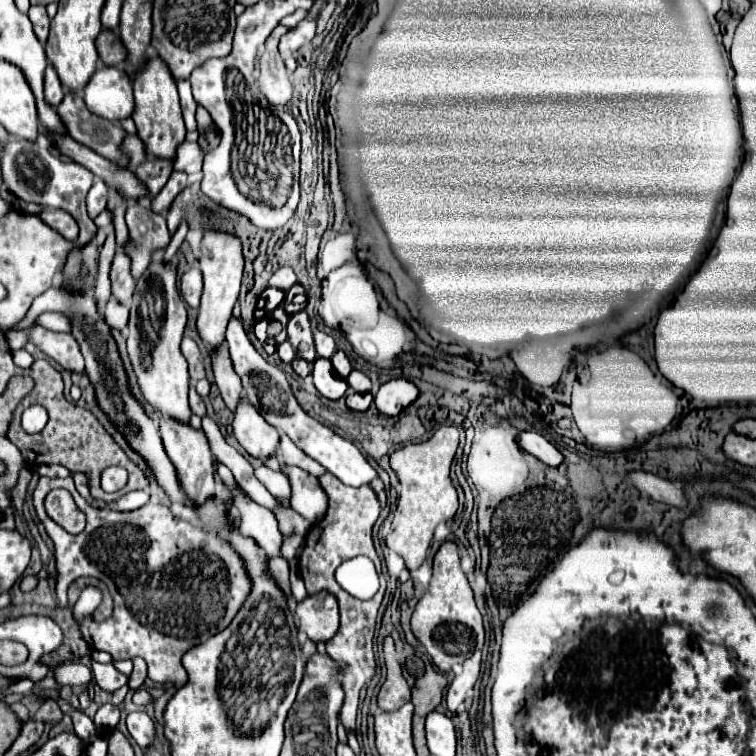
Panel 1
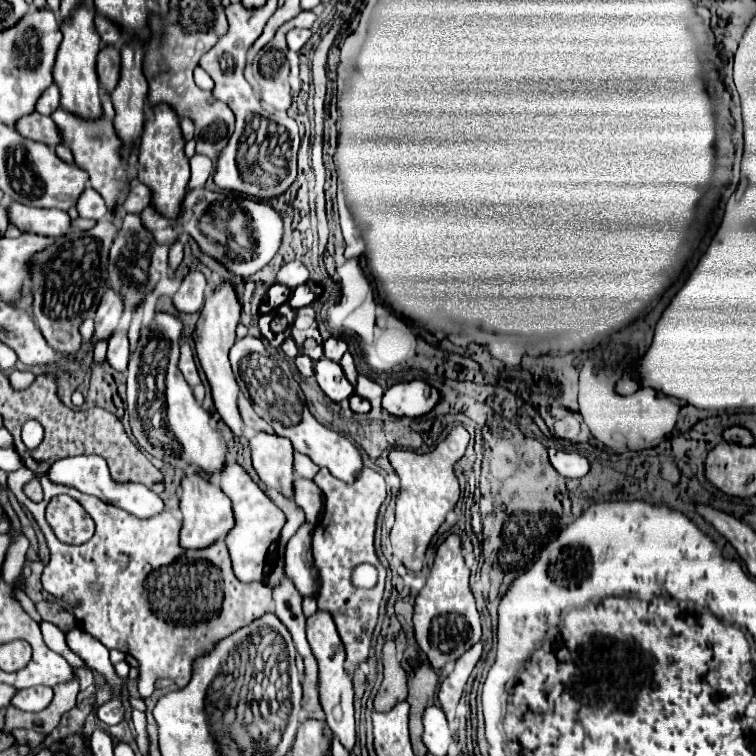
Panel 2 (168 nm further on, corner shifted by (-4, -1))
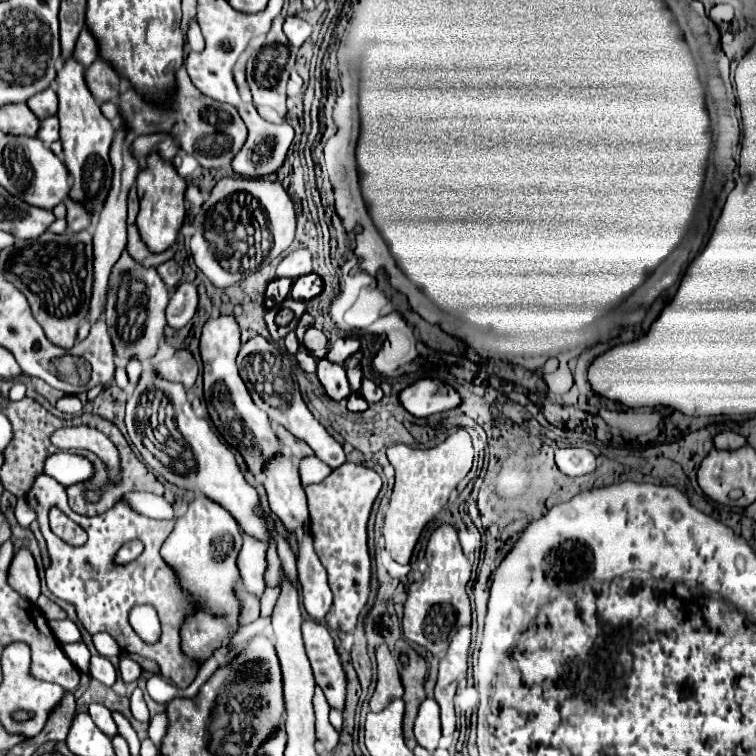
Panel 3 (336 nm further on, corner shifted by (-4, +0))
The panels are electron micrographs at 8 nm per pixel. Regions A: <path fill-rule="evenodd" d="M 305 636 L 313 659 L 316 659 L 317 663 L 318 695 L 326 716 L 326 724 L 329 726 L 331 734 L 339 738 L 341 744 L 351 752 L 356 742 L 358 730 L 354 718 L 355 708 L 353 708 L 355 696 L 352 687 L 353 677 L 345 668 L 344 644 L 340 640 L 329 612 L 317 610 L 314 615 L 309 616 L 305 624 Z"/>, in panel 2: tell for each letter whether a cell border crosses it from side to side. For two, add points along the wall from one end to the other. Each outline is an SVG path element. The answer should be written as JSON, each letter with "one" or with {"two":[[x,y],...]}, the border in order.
{"A":"one"}

